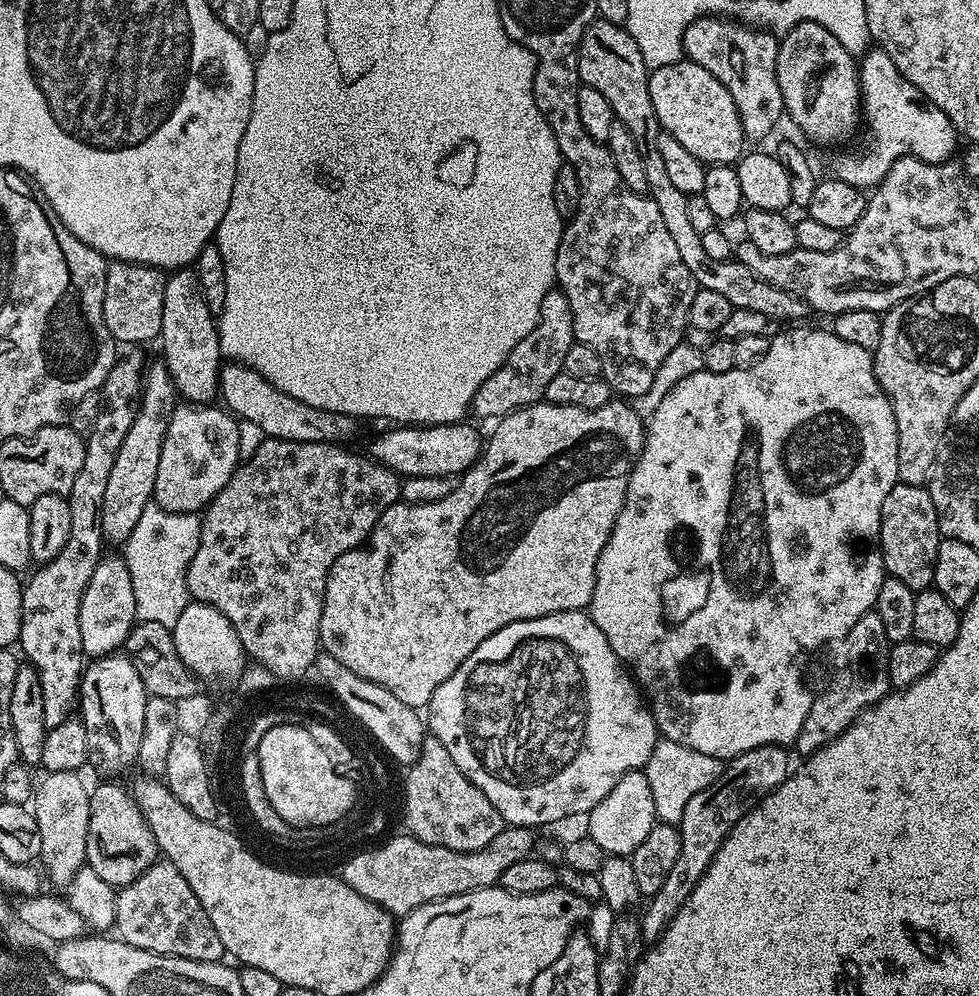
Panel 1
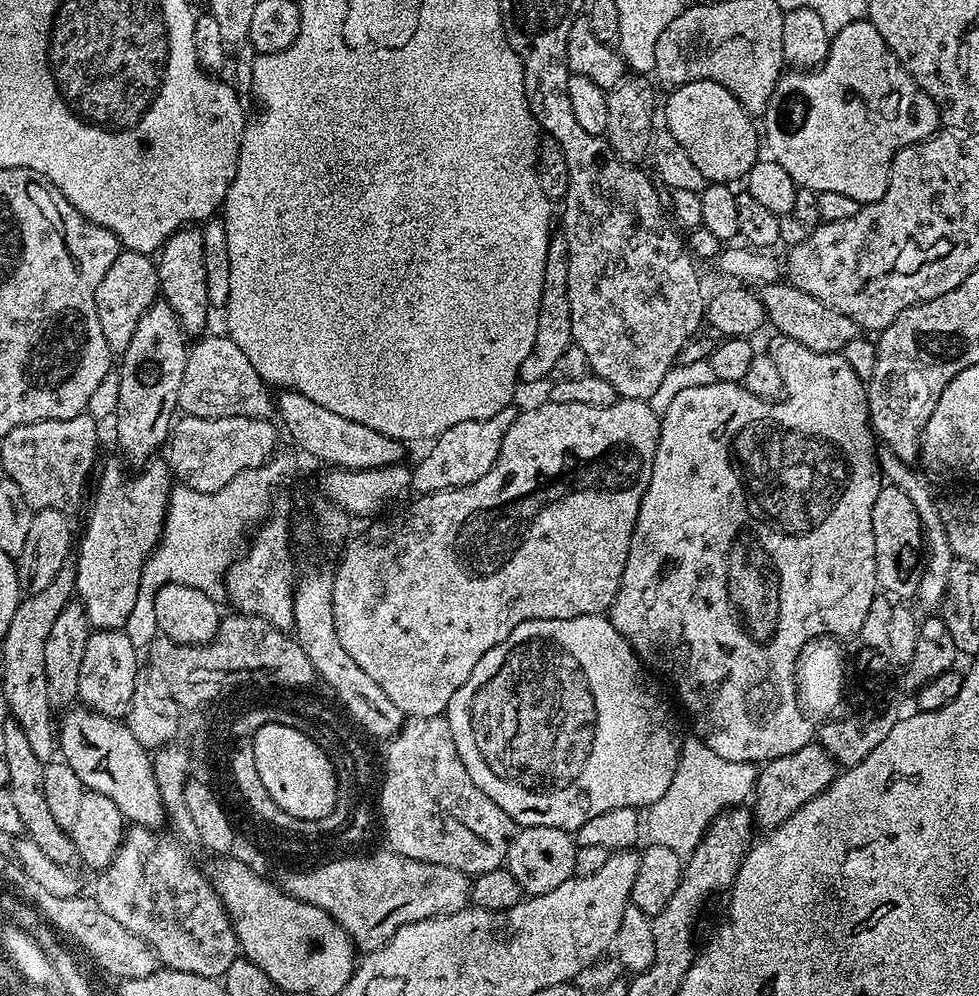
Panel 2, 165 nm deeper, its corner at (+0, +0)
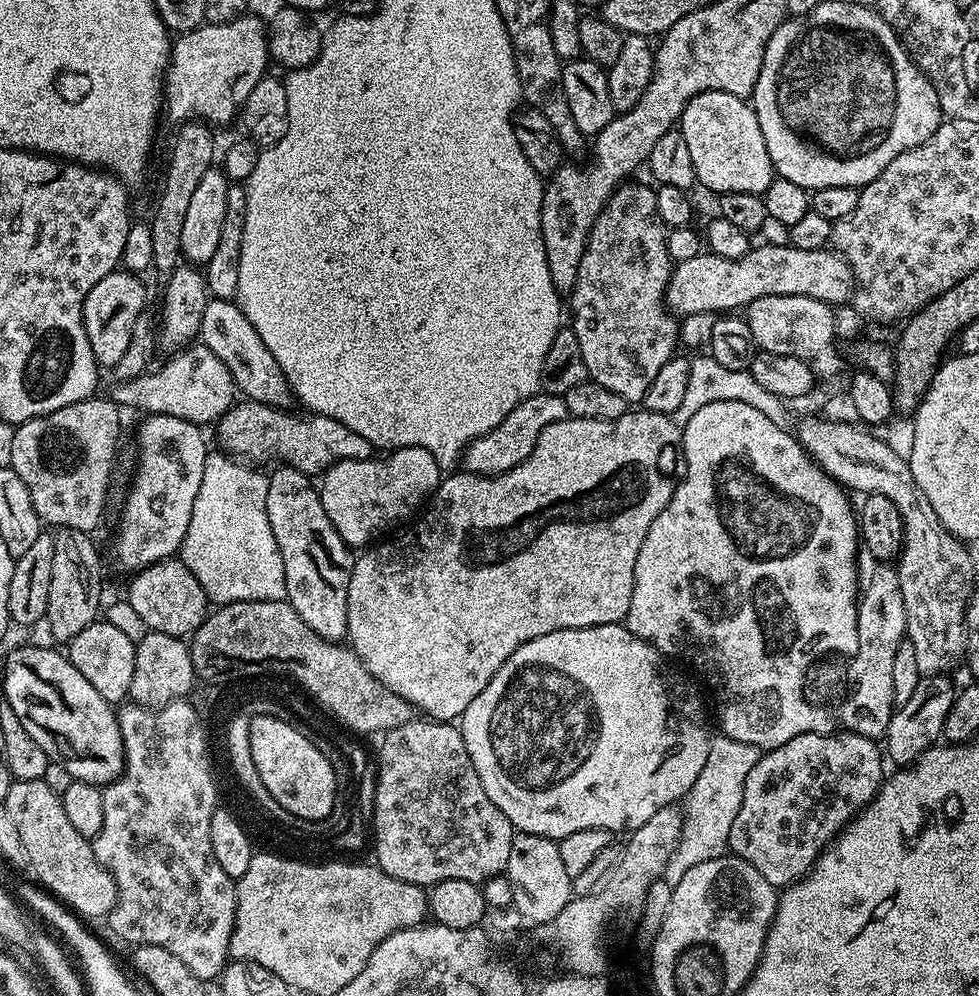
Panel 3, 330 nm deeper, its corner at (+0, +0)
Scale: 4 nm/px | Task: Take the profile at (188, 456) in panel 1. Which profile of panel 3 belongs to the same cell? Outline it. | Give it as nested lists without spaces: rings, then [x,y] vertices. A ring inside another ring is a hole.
[[[253,400],[233,403],[232,407],[228,409],[228,413],[215,421],[216,440],[224,447],[221,449],[233,458],[243,458],[248,462],[256,462],[252,460],[283,462],[285,465],[304,472],[311,478],[319,477],[327,472],[330,466],[343,460],[367,460],[373,455],[374,445],[366,442],[366,438],[362,438],[362,434],[354,434],[354,430],[350,430],[350,426],[342,426],[342,422],[329,416],[317,416],[315,414],[295,416],[294,413],[295,411],[292,410],[271,408]]]

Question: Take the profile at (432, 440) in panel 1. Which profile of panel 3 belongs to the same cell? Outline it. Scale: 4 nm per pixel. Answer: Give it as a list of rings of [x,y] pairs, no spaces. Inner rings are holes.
[[[209,299],[202,314],[198,340],[210,350],[214,350],[218,358],[222,358],[226,370],[230,370],[237,393],[242,394],[244,400],[253,400],[281,410],[293,407],[294,393],[288,387],[286,374],[280,369],[278,362],[274,362],[274,354],[266,350],[266,342],[258,338],[258,330],[250,326],[250,318],[242,314],[239,304],[230,300]]]

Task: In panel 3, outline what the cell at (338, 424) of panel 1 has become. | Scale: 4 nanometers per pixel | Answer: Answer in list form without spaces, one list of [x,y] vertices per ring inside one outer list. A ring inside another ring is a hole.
[[[199,342],[167,357],[160,369],[149,371],[137,380],[114,380],[106,392],[117,407],[144,411],[154,416],[173,416],[191,424],[211,425],[225,416],[237,399],[236,384],[230,370],[206,345]]]

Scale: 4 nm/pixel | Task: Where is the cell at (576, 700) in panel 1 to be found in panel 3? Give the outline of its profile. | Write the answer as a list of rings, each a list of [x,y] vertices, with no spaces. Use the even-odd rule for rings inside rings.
[[[623,623],[554,630],[554,634],[542,634],[542,638],[534,638],[518,646],[518,650],[514,650],[514,654],[502,662],[498,674],[490,678],[486,690],[482,690],[482,694],[478,694],[478,698],[466,706],[458,727],[464,735],[470,762],[474,762],[474,770],[478,770],[478,778],[482,778],[486,794],[490,794],[490,802],[494,802],[494,806],[498,806],[498,810],[510,818],[513,829],[545,836],[557,842],[566,838],[566,834],[578,834],[578,830],[591,828],[613,834],[628,834],[650,822],[658,810],[683,801],[690,786],[694,786],[694,781],[698,779],[698,774],[702,774],[702,766],[706,766],[710,739],[708,716],[698,705],[683,700],[676,693],[676,684],[663,664],[666,664],[666,660],[658,649],[635,636]]]

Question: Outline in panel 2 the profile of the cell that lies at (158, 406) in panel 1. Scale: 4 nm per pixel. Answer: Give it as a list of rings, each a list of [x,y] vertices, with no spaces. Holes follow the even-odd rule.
[[[157,299],[118,360],[119,402],[114,423],[120,448],[130,459],[148,460],[167,445],[182,404],[189,351],[190,340],[175,309],[167,300]]]

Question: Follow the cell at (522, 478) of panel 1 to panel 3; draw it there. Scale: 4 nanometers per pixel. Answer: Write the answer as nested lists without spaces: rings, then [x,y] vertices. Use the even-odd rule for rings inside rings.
[[[630,410],[617,420],[573,416],[546,426],[546,430],[538,434],[538,442],[530,458],[514,466],[514,470],[506,470],[506,474],[473,476],[471,472],[460,470],[457,476],[445,475],[427,505],[428,513],[409,532],[402,533],[397,540],[381,539],[365,547],[355,557],[346,602],[347,643],[366,670],[374,674],[377,682],[401,696],[413,709],[420,711],[421,708],[425,717],[434,720],[459,721],[466,706],[470,706],[470,702],[474,702],[474,698],[486,690],[490,678],[498,674],[502,662],[506,662],[506,658],[510,658],[518,646],[534,638],[542,638],[542,634],[554,634],[554,630],[606,626],[627,621],[630,598],[634,594],[634,562],[638,562],[638,550],[642,550],[642,541],[646,539],[646,530],[650,530],[650,522],[654,522],[654,518],[666,510],[676,489],[681,456],[682,428],[671,415]]]

